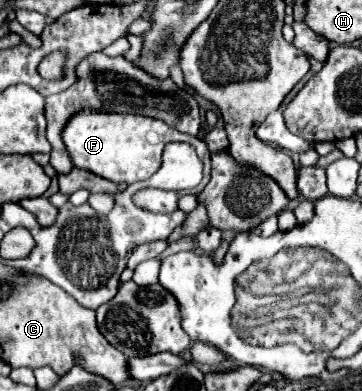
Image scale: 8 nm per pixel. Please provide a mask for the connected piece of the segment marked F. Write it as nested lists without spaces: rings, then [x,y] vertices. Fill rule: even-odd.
[[[82,110],[70,118],[70,122],[66,124],[66,128],[62,132],[62,138],[64,138],[64,144],[70,152],[70,158],[76,168],[90,170],[90,172],[94,172],[106,180],[112,180],[116,184],[118,182],[134,184],[134,182],[150,178],[160,168],[160,158],[162,158],[164,146],[168,142],[182,140],[182,142],[192,144],[198,150],[200,160],[204,162],[204,180],[196,188],[182,192],[182,194],[200,194],[210,180],[210,152],[208,152],[204,140],[200,140],[196,136],[188,136],[184,132],[178,132],[176,128],[172,128],[156,118],[138,116],[138,114]]]

